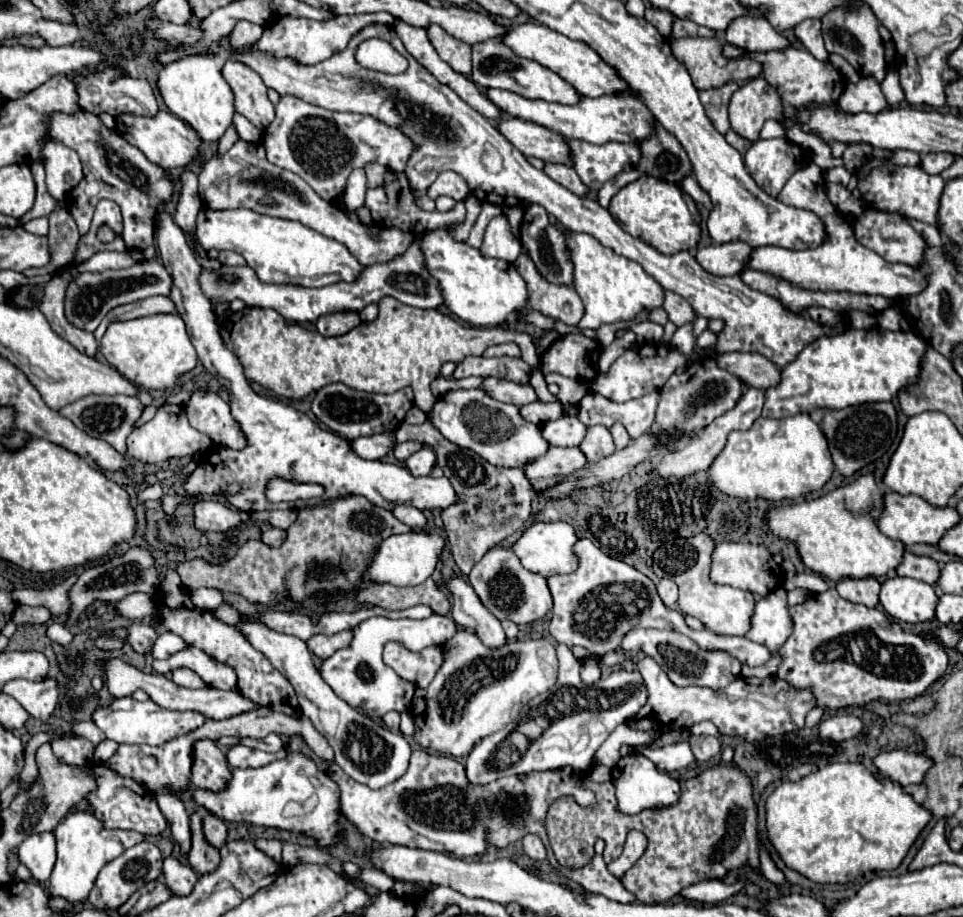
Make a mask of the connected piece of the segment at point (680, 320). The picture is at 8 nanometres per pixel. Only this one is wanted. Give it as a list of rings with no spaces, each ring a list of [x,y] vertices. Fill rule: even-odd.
[[[664,291],[662,307],[664,307],[664,311],[668,313],[668,317],[674,325],[684,325],[684,323],[688,323],[696,317],[694,311],[690,309],[690,305],[680,295],[676,295],[672,291]]]

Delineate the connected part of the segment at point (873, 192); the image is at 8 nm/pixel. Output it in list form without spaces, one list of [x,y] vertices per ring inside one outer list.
[[[886,163],[880,169],[874,169],[864,181],[858,181],[858,189],[862,191],[862,199],[868,201],[878,211],[900,213],[904,217],[912,217],[924,223],[938,227],[938,209],[940,197],[946,181],[940,175],[930,175],[922,167],[900,167]]]

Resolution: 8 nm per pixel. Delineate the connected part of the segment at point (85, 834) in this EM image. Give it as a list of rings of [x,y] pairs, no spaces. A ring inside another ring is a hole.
[[[74,811],[54,829],[58,841],[58,861],[50,877],[50,895],[62,897],[66,901],[82,901],[88,897],[100,869],[114,857],[122,855],[136,843],[146,841],[146,835],[138,831],[106,829],[104,823],[92,811]]]

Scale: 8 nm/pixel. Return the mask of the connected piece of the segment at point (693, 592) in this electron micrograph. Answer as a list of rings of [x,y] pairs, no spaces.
[[[698,533],[690,539],[674,537],[666,543],[662,543],[654,555],[652,555],[652,571],[658,579],[666,577],[672,579],[678,589],[678,607],[684,615],[692,615],[700,619],[710,631],[720,635],[744,635],[746,629],[750,629],[750,617],[754,611],[754,595],[746,593],[742,589],[734,589],[730,585],[718,585],[710,579],[710,567],[712,567],[712,553],[714,553],[716,541],[706,535]]]

